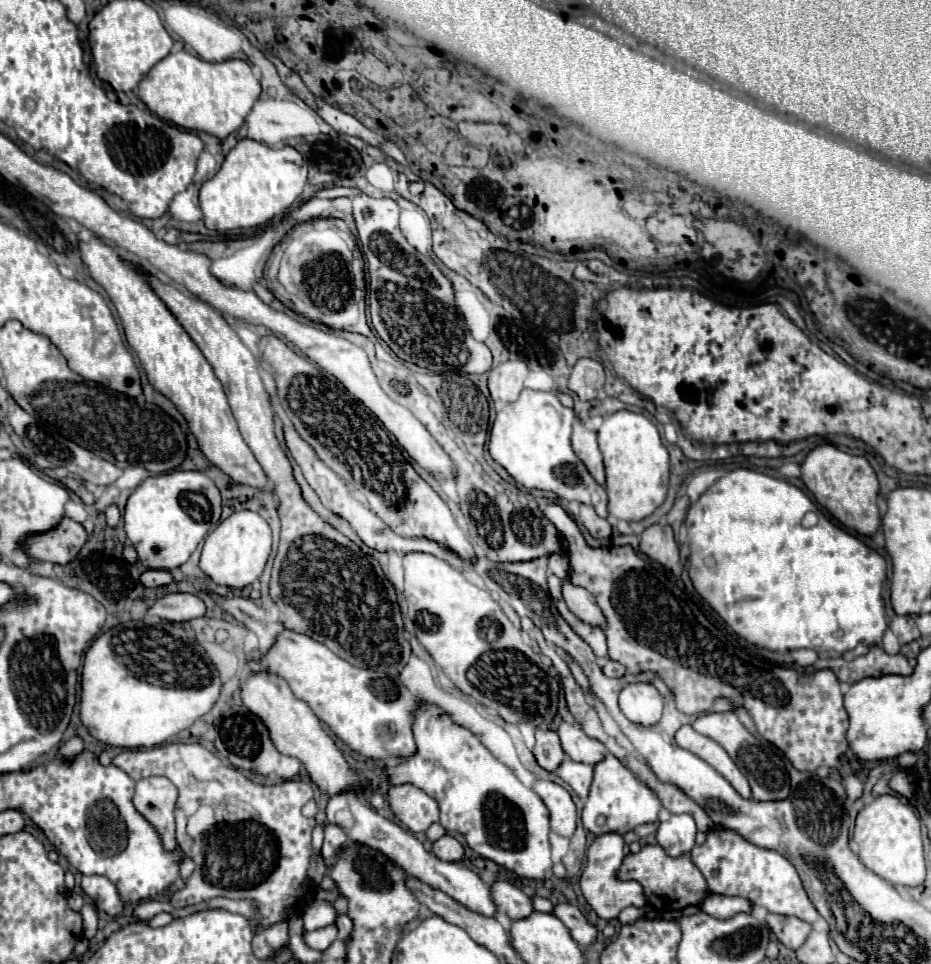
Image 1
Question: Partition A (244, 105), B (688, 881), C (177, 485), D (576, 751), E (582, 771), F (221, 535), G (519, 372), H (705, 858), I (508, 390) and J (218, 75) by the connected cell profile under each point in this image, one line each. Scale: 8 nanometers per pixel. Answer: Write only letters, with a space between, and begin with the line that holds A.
A J
B
C
D
E
F
G I
H

